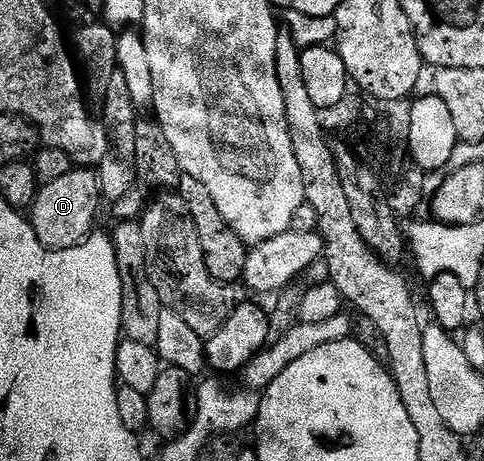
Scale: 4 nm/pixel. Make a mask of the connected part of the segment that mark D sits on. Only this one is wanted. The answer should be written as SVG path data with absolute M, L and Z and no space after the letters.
M72 167L69 174L64 174L54 182L40 187L34 206L29 209L29 219L37 238L52 252L69 250L82 244L92 235L95 224L95 211L101 205L99 177L92 169Z

